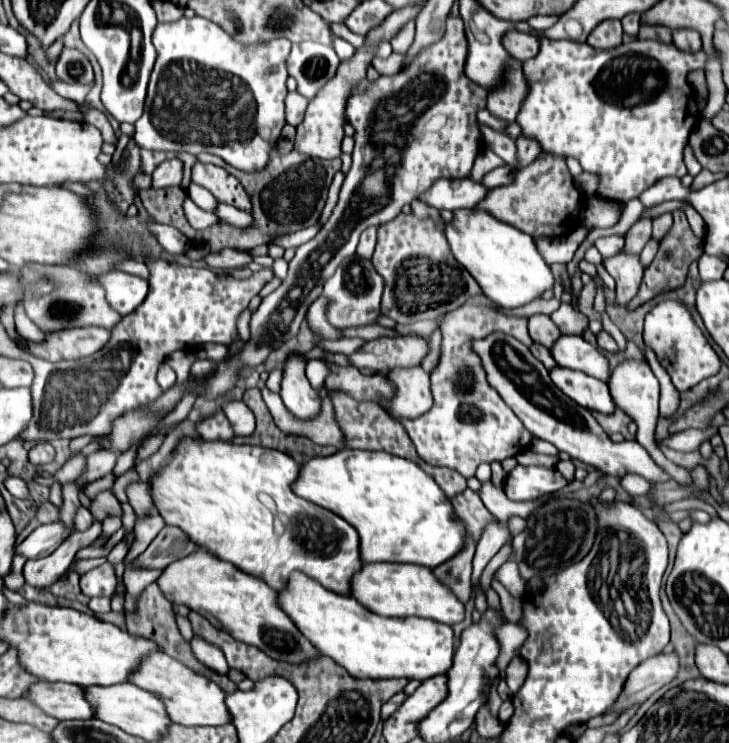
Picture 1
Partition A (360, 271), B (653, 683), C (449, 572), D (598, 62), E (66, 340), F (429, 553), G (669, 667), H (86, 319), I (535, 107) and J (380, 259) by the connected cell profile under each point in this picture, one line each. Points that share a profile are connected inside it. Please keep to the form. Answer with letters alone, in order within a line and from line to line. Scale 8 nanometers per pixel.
A
B G
C
D I
E
F
H
J

